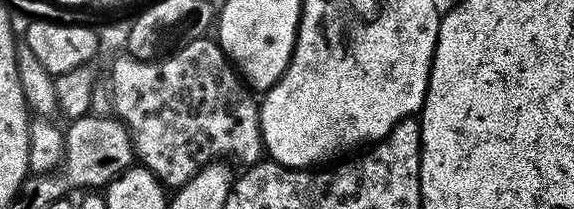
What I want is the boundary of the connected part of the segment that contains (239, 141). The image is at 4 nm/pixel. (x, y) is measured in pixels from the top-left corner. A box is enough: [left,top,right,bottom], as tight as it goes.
[111,38,264,188]

